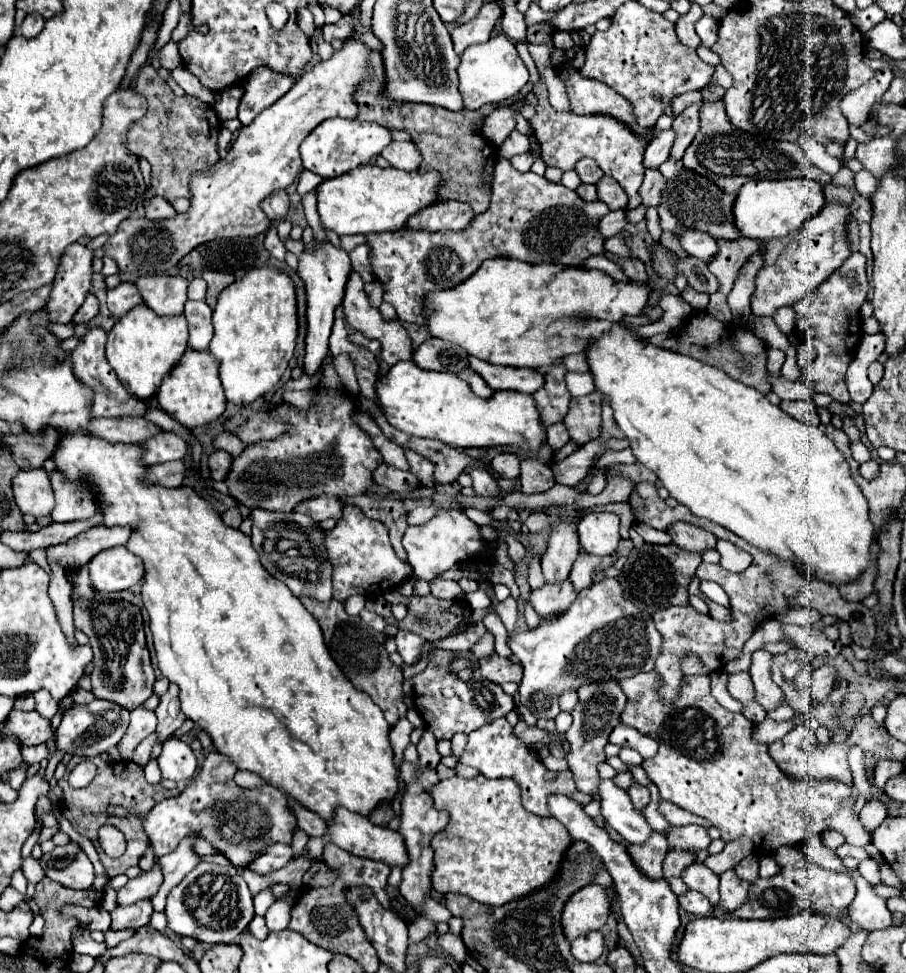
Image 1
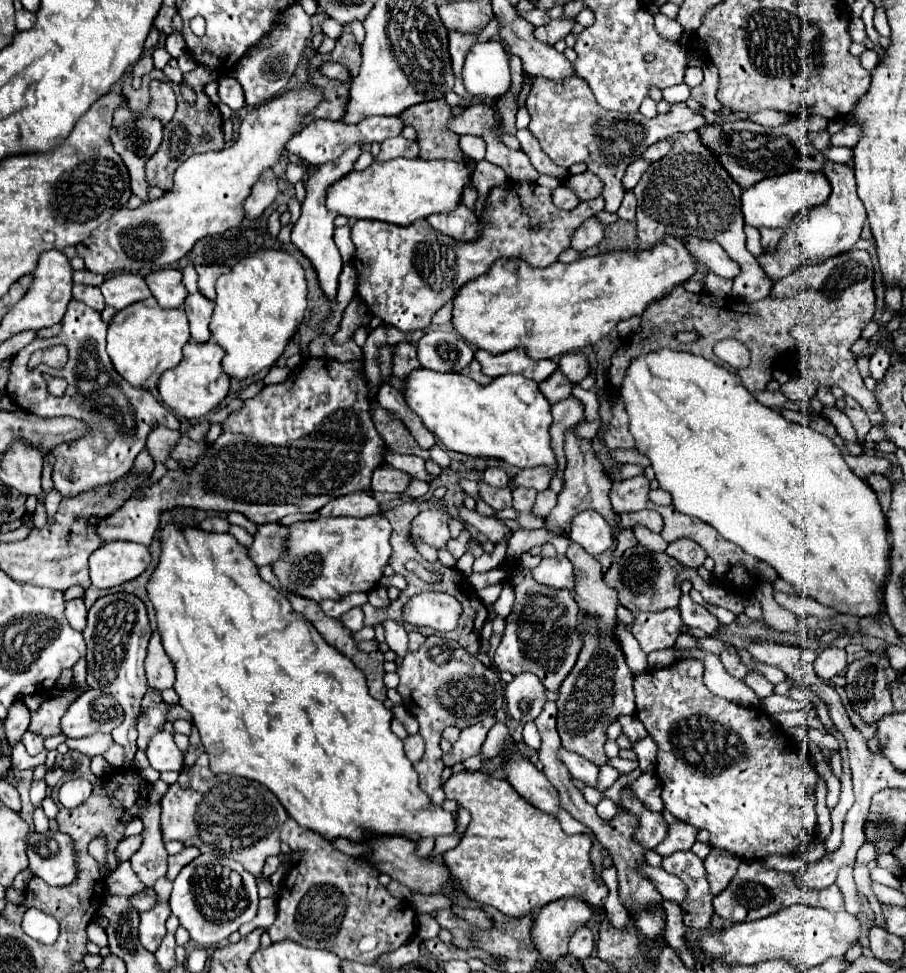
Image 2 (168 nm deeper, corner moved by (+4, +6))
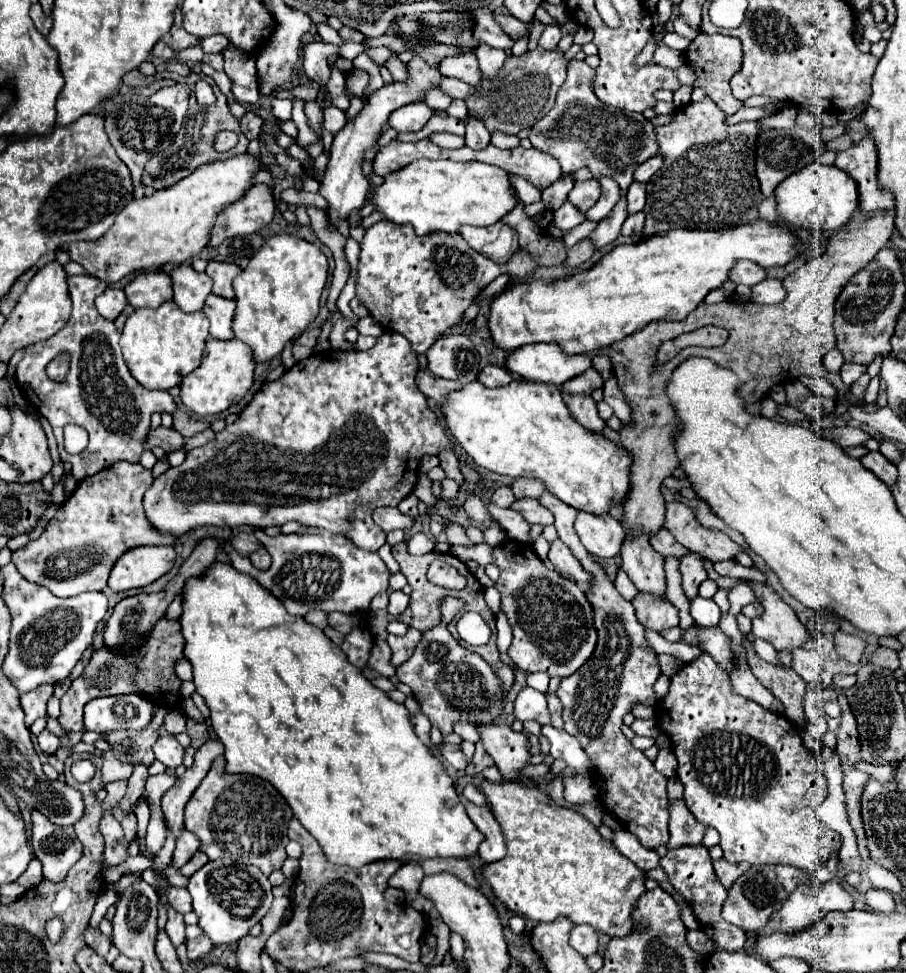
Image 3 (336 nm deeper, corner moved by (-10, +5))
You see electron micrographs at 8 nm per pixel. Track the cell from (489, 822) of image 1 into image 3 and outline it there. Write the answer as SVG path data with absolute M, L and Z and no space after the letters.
M484 779L480 791L486 795L492 815L502 827L508 849L504 859L482 865L482 877L488 881L492 893L500 903L506 905L506 909L532 921L554 921L556 917L564 915L574 923L588 923L596 931L610 937L624 937L632 931L634 921L630 919L630 913L638 897L646 891L646 875L640 873L640 869L636 869L636 865L632 865L624 855L620 855L612 843L604 841L598 829L594 829L586 817L568 807L556 805L538 787L528 787L522 783L492 783Z

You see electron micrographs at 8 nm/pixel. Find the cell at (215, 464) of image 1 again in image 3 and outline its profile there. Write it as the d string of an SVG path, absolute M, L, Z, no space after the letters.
M160 427L156 431L150 431L148 435L148 449L154 449L154 447L162 447L166 453L184 451L184 437L176 429Z

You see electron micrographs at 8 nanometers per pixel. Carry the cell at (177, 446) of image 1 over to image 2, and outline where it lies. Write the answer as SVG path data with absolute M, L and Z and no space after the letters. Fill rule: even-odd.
M72 298L62 320L62 330L58 336L48 340L34 340L26 348L22 348L10 366L10 376L6 384L6 394L26 412L36 414L40 418L56 418L70 416L78 418L88 426L88 434L76 438L72 442L58 444L50 454L56 458L54 464L54 488L62 496L76 496L82 490L94 488L98 484L106 484L110 480L122 478L130 472L134 458L146 446L146 438L150 430L158 424L178 430L178 418L164 408L148 390L138 390L130 386L112 366L110 356L106 354L106 324L100 318L100 312L94 312L80 300ZM50 344L64 344L68 348L68 362L62 370L52 370L48 366L38 366L36 370L28 370L28 356L34 350L48 348ZM44 372L66 378L66 392L62 398L50 396L46 388Z

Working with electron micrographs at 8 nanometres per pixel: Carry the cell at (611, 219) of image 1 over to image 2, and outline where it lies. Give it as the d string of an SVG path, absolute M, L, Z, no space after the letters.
M596 218L584 220L570 238L570 248L574 248L576 252L584 252L590 246L596 246L602 240L602 236L604 236L604 226Z

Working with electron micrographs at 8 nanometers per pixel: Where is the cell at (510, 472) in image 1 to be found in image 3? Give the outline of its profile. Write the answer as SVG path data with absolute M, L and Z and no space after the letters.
M502 485L502 487L498 487L498 489L494 491L494 495L492 495L492 501L494 501L498 507L510 507L514 499L516 499L516 497L514 497L510 485Z

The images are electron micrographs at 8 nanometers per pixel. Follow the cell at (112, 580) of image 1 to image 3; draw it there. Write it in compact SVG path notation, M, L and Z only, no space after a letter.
M170 545L134 547L114 563L108 577L108 587L112 591L128 591L150 585L172 569L174 559L176 553Z

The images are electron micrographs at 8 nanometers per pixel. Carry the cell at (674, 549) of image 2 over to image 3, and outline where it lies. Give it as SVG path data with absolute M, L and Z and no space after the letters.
M690 551L680 559L680 573L682 573L682 589L688 595L688 599L694 599L698 595L700 583L708 577L704 569L704 557L700 553Z

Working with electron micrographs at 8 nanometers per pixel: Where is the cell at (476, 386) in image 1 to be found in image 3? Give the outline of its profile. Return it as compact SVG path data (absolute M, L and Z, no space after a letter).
M486 365L478 375L478 381L486 387L502 387L502 385L508 385L512 379L514 379L512 373L508 373L504 367L496 367L496 365Z

